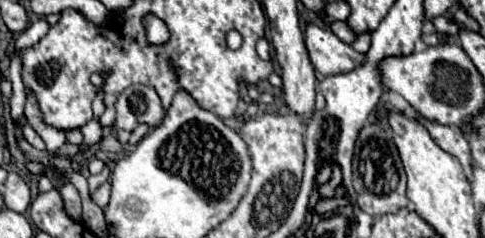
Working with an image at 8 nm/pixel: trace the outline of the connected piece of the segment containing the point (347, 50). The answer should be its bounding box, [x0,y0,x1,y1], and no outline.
[305,24,365,76]

